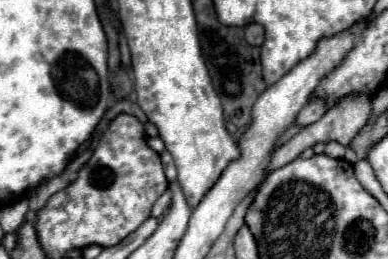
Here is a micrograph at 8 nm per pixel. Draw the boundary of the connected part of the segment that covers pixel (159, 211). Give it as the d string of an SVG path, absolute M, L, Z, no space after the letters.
M165 191L165 193L155 201L151 215L153 215L153 217L161 217L161 215L167 211L169 203L171 203L171 191Z

